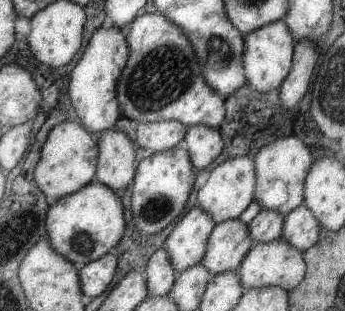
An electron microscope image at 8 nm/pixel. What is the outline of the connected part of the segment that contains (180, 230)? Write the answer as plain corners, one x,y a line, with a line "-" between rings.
198,206
191,208
179,219
162,245
169,254
176,273
201,261
214,224
214,221

